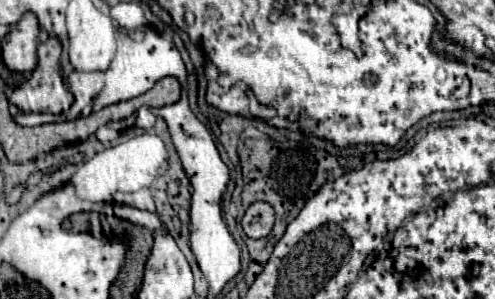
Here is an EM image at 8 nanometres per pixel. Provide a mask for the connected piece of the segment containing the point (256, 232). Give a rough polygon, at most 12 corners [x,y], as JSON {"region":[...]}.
{"region":[[254,202],[242,218],[248,238],[266,238],[274,208]]}

